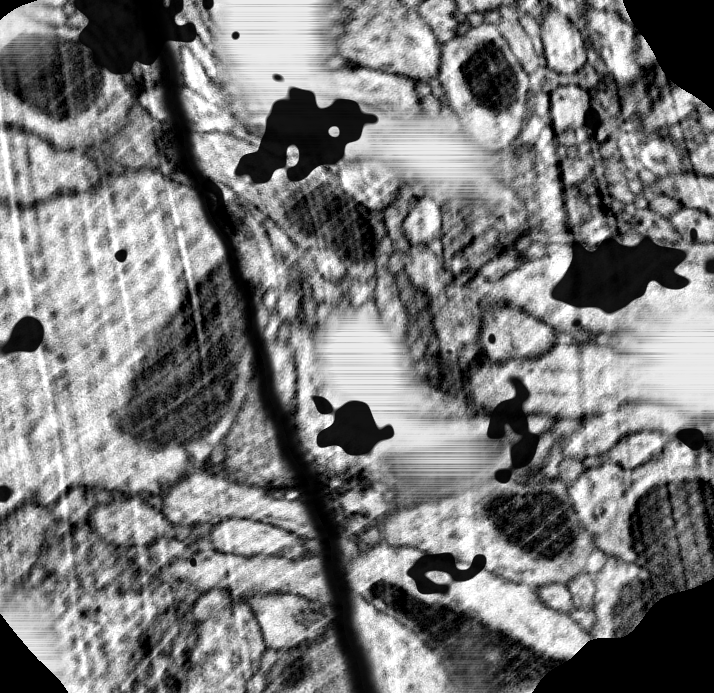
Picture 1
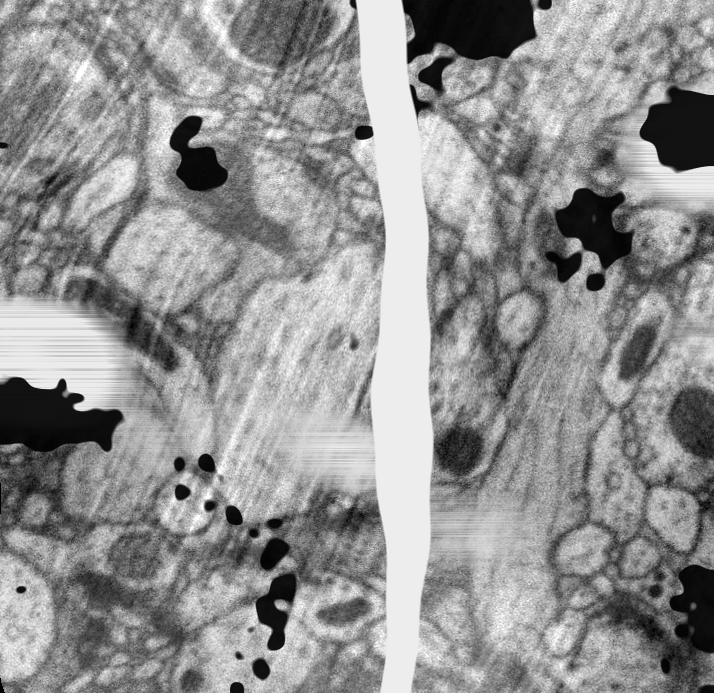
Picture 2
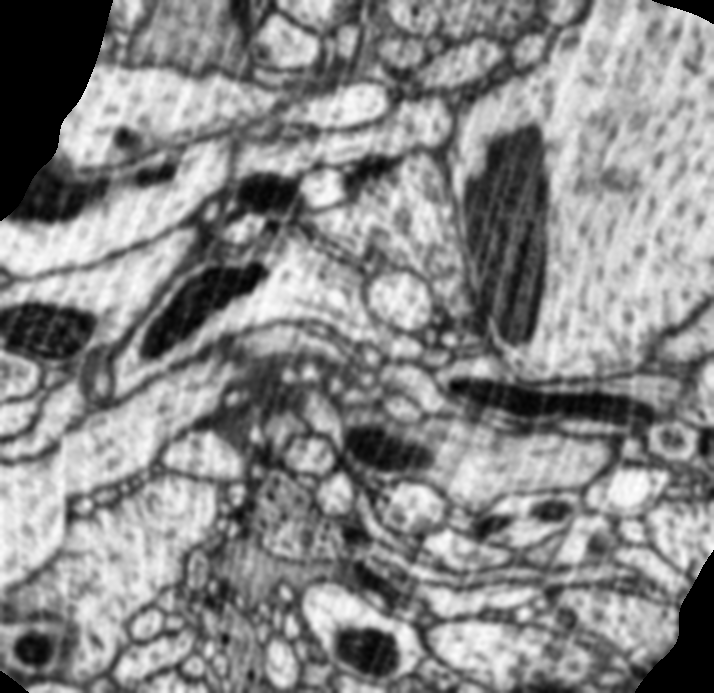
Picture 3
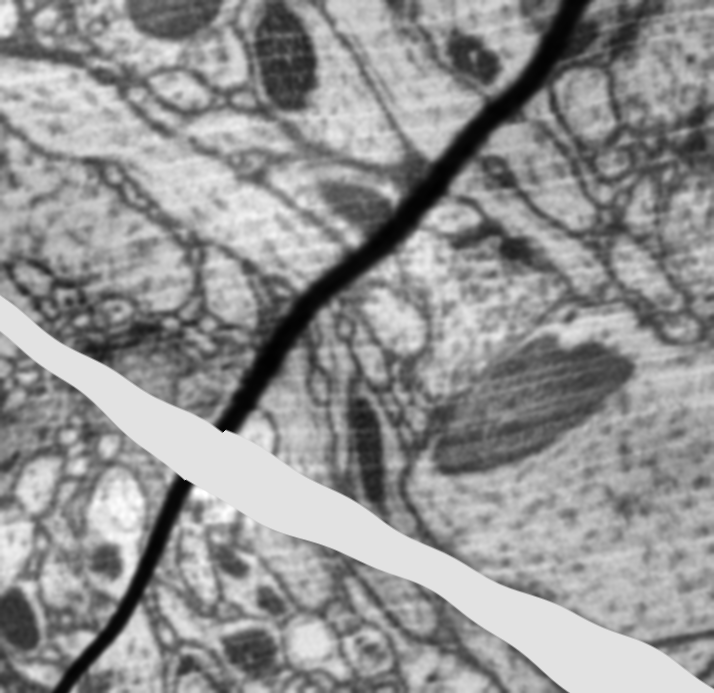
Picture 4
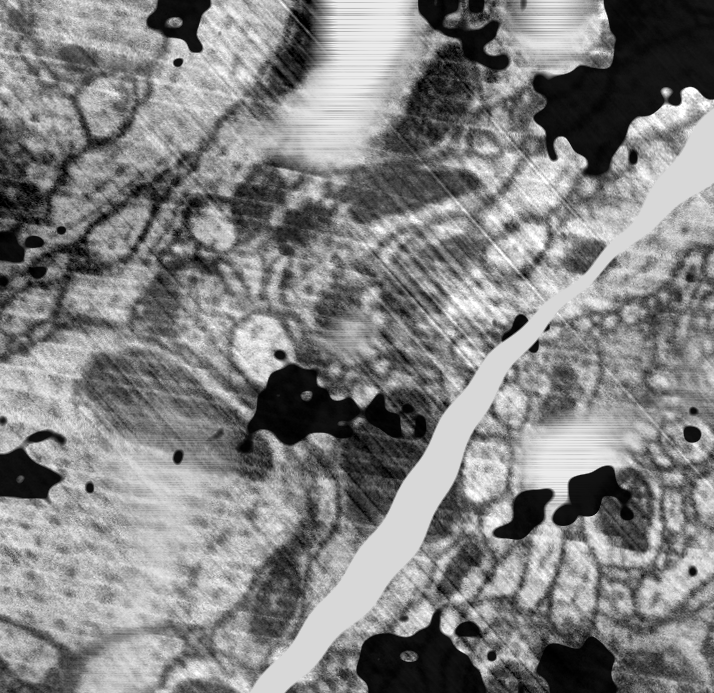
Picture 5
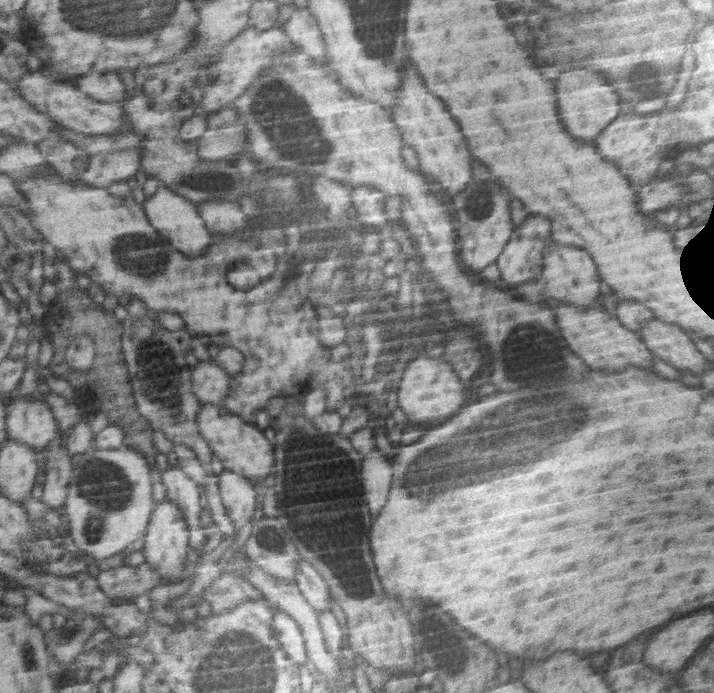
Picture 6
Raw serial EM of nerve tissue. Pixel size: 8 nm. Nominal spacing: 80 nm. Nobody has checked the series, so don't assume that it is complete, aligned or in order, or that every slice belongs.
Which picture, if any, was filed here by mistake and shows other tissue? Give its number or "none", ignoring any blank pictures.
2

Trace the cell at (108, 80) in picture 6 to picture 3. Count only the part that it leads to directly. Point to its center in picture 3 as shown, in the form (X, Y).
(14, 417)

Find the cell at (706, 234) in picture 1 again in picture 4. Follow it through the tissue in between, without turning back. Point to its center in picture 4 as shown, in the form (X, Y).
(36, 283)

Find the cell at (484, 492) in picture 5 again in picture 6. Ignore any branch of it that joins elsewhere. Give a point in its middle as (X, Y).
(244, 450)

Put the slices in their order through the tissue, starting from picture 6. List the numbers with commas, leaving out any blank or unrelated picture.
6, 5, 1, 3, 4

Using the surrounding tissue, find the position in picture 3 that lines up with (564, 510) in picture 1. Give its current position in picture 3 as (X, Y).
(39, 347)

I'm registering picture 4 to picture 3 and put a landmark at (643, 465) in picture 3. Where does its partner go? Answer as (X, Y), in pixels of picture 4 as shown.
(336, 640)

